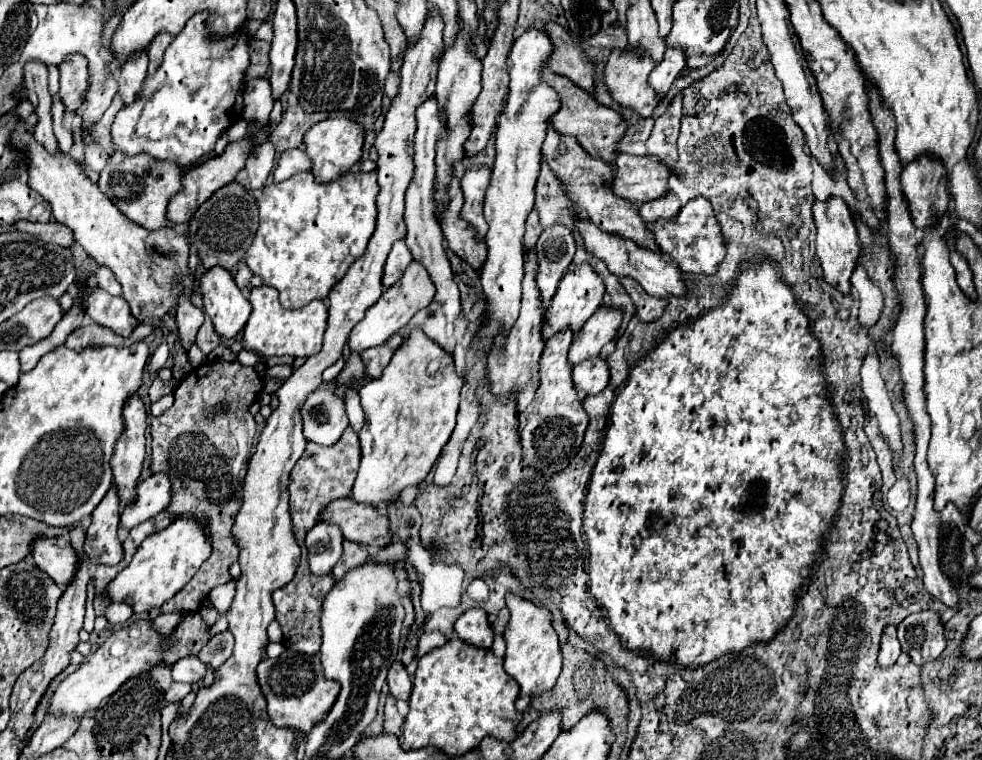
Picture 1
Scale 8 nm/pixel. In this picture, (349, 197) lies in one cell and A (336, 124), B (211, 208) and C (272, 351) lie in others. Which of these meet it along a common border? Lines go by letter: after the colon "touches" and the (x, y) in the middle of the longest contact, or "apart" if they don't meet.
A: touches (329, 181)
B: touches (256, 230)
C: touches (290, 308)

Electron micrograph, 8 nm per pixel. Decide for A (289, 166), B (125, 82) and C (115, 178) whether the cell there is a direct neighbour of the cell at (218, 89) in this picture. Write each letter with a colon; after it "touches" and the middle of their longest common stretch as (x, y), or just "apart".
A: apart
B: touches (138, 92)
C: touches (151, 156)

